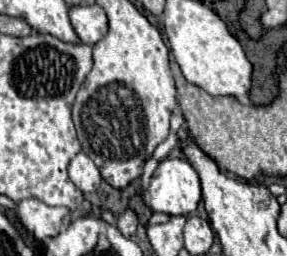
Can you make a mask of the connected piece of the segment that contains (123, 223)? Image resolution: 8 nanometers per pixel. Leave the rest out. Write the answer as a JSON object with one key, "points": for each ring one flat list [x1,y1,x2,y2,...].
{"points":[[125,210,125,212,117,218,117,228,119,228,119,232,121,232,123,236,127,236,127,238,131,238,131,236,135,234,137,224,139,224,139,220,137,220,137,214,135,214,133,210]]}

